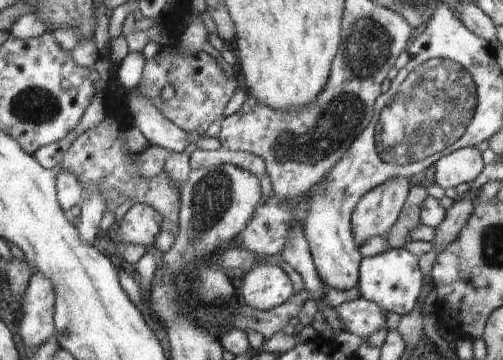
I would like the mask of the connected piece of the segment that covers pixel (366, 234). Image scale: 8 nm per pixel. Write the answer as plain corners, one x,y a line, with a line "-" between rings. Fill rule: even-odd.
398,177
388,179
362,196
352,215
352,232
357,247
389,233
407,201
407,194
409,182

